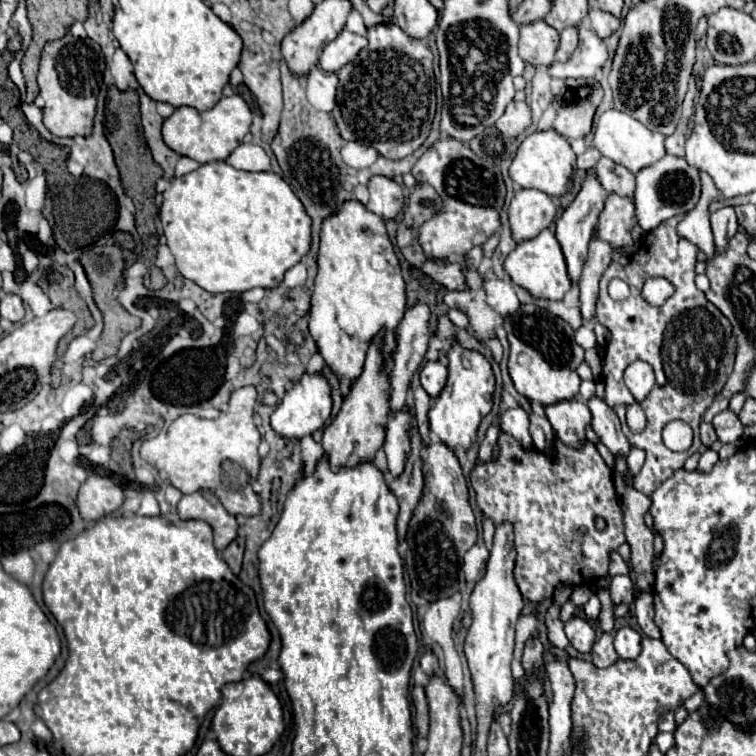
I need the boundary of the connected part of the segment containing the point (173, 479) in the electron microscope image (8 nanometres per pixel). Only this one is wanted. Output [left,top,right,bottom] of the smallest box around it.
[140,386,262,516]

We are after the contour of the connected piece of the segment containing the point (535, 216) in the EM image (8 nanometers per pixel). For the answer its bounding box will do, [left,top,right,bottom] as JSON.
[508,190,556,242]

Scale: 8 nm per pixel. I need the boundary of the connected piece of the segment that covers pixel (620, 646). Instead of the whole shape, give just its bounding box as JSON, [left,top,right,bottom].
[614,628,640,660]

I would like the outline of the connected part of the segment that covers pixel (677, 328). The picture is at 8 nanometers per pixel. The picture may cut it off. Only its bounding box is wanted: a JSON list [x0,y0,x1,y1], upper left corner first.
[596,216,736,494]

